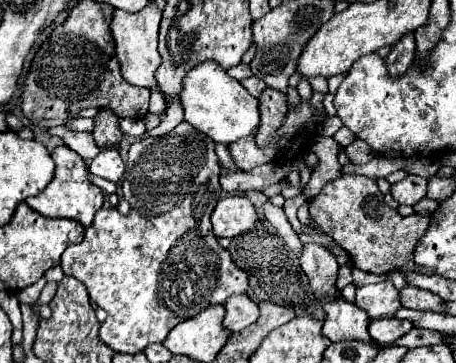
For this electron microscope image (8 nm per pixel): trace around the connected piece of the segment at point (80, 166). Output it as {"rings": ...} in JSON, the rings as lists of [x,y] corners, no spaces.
{"rings":[[[60,145],[56,147],[50,157],[54,159],[56,163],[56,169],[54,169],[54,177],[52,181],[46,185],[46,189],[36,195],[36,197],[28,197],[26,203],[38,211],[40,215],[46,215],[46,217],[64,217],[64,219],[74,219],[78,223],[82,223],[84,227],[88,227],[96,215],[96,211],[102,207],[104,203],[104,193],[88,179],[88,171],[86,171],[86,161],[74,153],[70,147],[66,145]]]}

